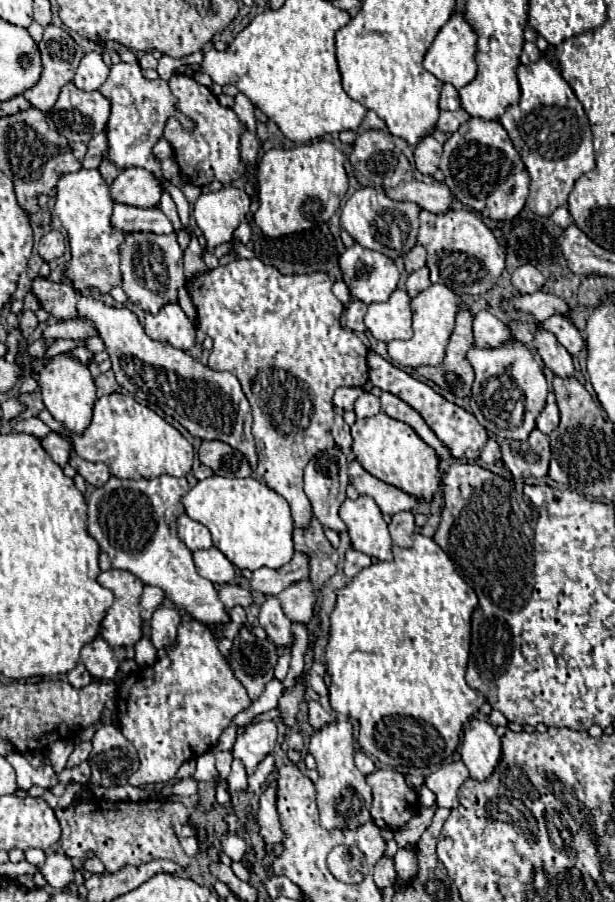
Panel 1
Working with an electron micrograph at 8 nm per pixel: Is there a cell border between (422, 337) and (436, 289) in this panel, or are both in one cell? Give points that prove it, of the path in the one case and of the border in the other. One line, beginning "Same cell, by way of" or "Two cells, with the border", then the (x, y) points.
Same cell, by way of (427, 313)

